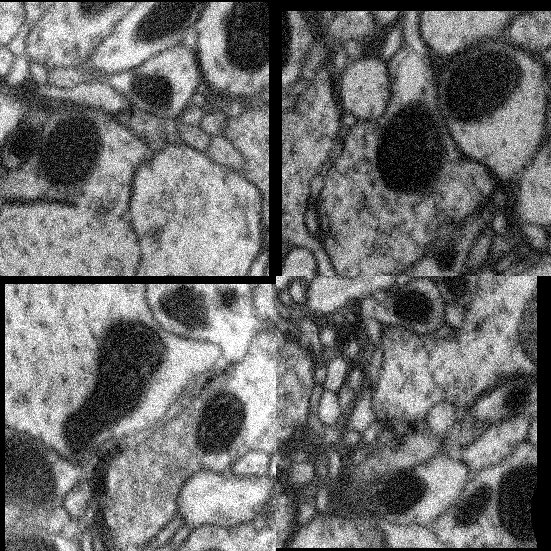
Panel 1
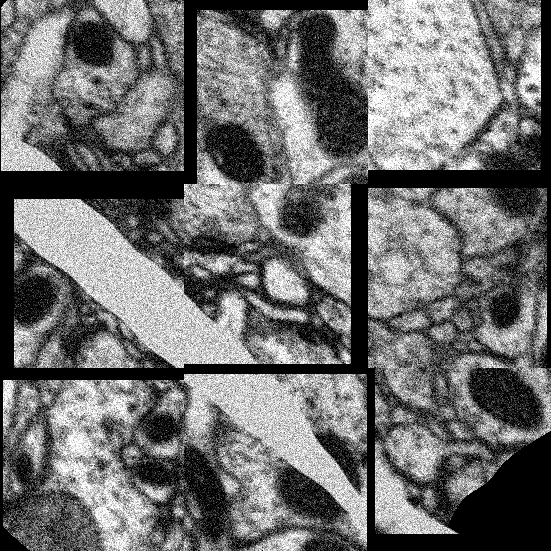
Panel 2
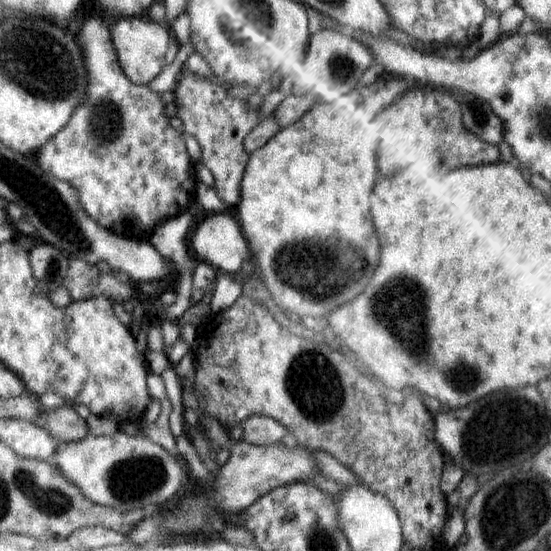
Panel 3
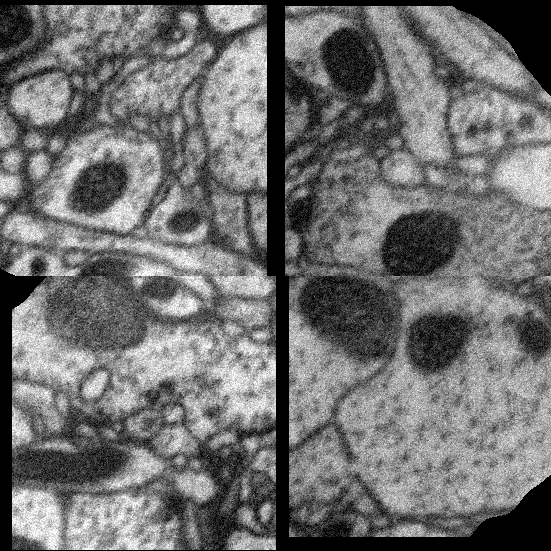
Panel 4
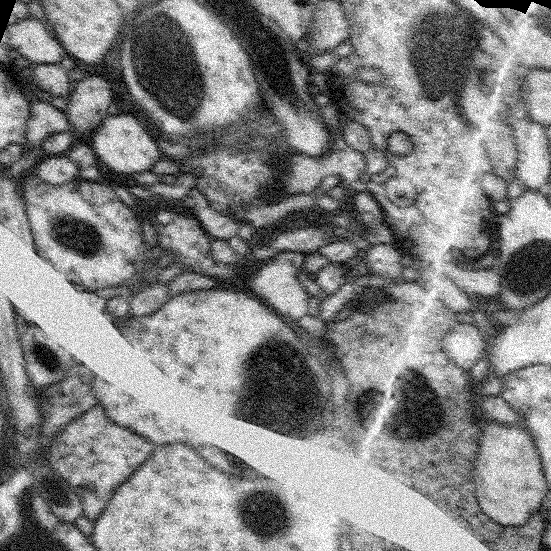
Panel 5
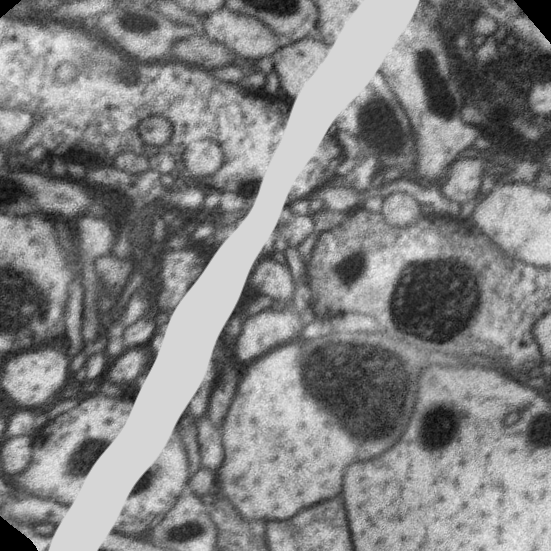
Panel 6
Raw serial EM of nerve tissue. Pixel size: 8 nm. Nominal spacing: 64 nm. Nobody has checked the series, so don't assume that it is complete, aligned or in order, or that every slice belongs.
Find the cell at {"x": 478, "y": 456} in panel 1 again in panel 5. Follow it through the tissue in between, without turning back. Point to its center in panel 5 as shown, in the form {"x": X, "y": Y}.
{"x": 533, "y": 170}

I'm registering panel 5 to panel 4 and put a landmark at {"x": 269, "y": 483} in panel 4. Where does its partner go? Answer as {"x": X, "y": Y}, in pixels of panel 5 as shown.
{"x": 358, "y": 266}

